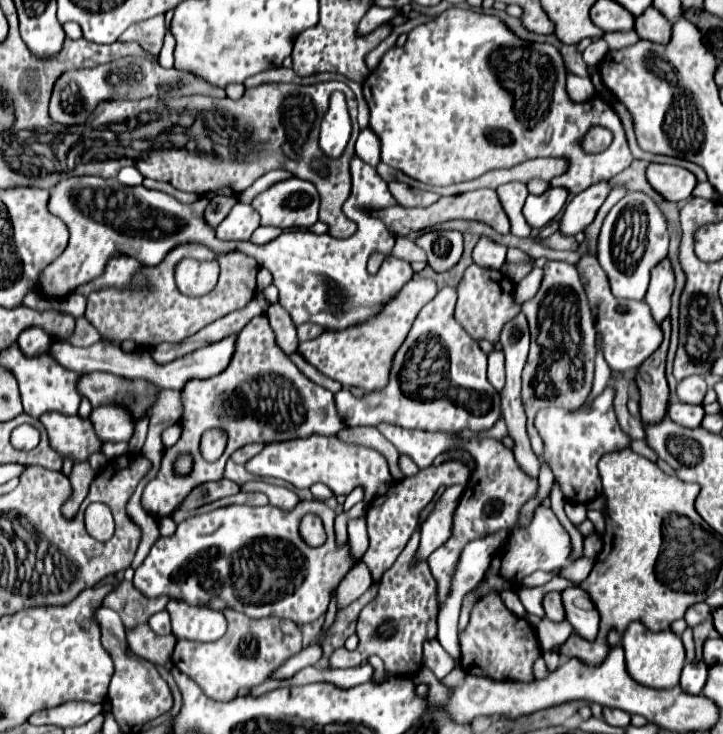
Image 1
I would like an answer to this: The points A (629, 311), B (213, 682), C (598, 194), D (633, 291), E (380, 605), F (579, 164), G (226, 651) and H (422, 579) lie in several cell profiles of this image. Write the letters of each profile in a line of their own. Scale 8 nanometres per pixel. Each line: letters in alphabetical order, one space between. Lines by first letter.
A
B G
C
D
E H
F

